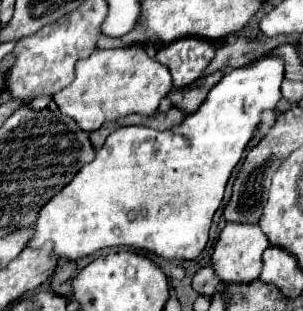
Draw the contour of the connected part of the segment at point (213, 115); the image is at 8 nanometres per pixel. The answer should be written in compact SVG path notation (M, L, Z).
M261 56L259 60L255 60L251 66L245 66L245 68L235 68L235 70L229 70L219 84L215 84L209 92L209 96L205 98L205 102L201 104L201 108L195 112L195 114L189 114L183 124L171 128L171 130L153 130L153 128L147 128L147 126L125 126L125 128L119 128L115 130L107 142L103 144L103 148L97 152L95 160L89 162L87 166L81 168L81 172L71 180L71 184L67 184L59 194L55 194L39 212L39 218L35 222L35 236L31 238L31 242L27 244L29 248L41 248L45 242L53 242L53 252L61 258L83 258L83 256L89 256L101 248L107 248L107 246L129 246L129 248L143 248L143 250L149 250L149 252L155 252L157 256L161 258L167 258L167 260L193 260L201 254L201 250L205 248L207 244L207 234L209 234L209 228L211 228L211 220L213 220L213 214L215 210L219 208L221 200L223 200L223 192L225 192L225 186L227 186L227 180L233 172L233 168L237 166L237 162L241 160L257 124L261 122L261 114L265 110L275 110L277 102L281 100L281 82L283 82L283 74L285 74L285 62L283 58L279 56Z

